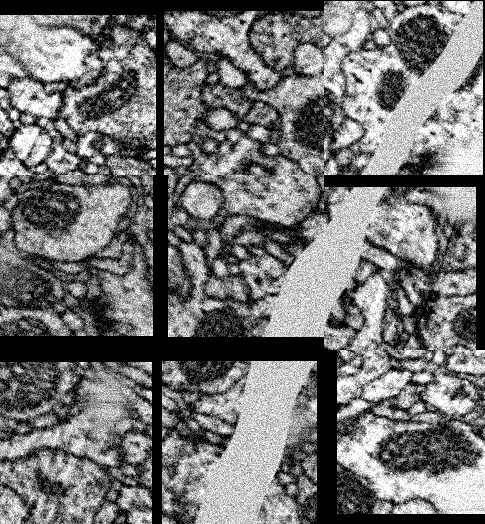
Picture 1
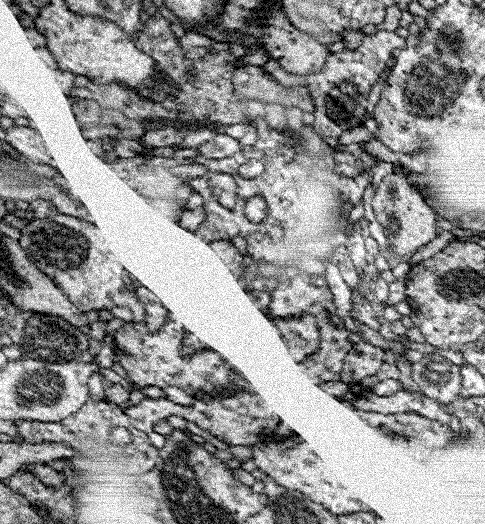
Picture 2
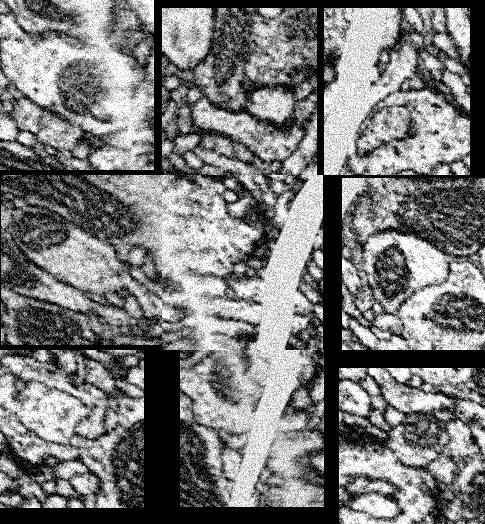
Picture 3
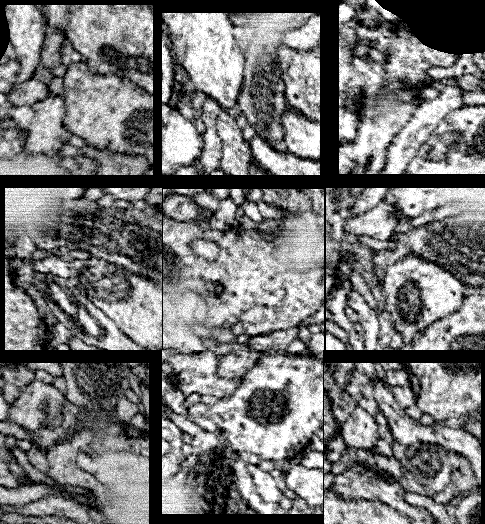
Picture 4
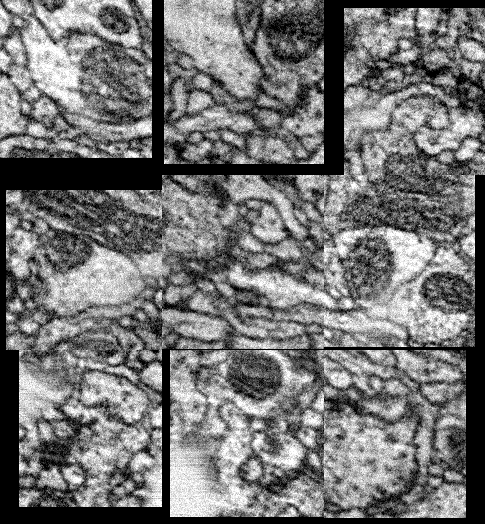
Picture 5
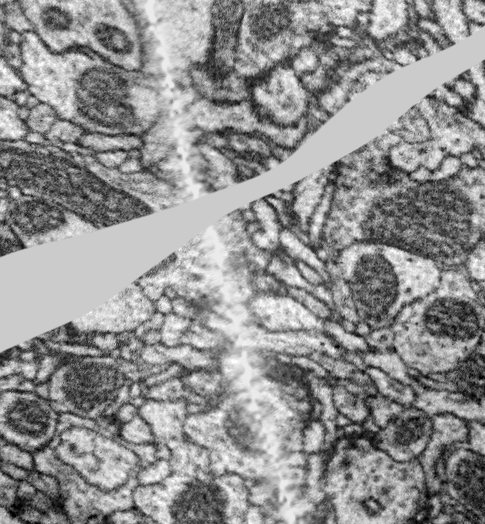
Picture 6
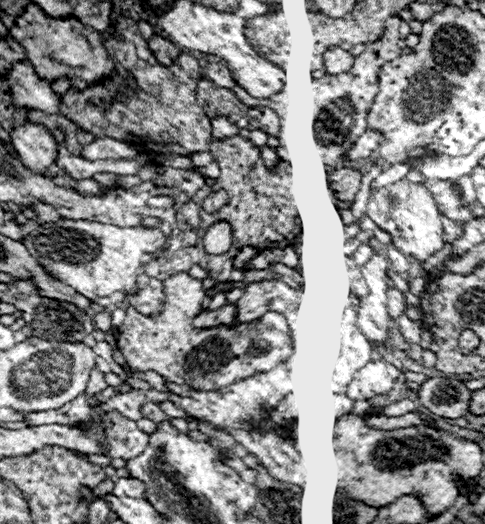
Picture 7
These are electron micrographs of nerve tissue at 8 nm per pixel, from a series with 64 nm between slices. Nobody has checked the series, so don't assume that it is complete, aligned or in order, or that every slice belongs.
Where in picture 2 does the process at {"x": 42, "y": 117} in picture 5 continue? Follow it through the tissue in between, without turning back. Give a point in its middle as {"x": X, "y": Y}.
{"x": 89, "y": 113}

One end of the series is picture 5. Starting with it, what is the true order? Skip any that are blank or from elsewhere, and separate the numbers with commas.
5, 6, 3, 4, 2, 7, 1

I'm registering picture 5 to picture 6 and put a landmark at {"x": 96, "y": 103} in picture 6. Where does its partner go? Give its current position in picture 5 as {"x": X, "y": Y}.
{"x": 98, "y": 85}

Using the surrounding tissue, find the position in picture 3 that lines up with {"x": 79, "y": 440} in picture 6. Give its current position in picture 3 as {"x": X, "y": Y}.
{"x": 20, "y": 385}

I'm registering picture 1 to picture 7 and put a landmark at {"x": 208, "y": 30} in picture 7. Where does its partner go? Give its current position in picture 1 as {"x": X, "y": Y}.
{"x": 221, "y": 37}

